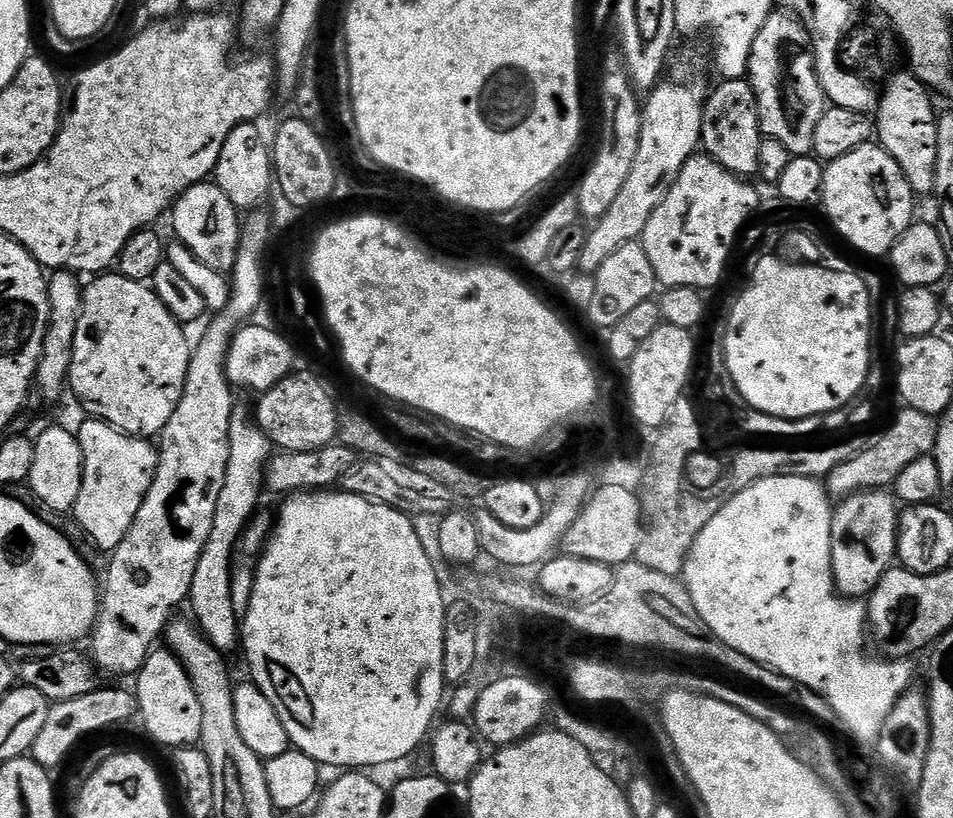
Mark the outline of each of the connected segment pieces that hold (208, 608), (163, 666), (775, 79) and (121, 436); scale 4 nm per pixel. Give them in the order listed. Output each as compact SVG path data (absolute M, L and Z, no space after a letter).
M237 407L232 414L230 430L228 431L228 465L226 466L226 478L222 482L222 494L218 494L218 506L214 510L214 526L210 530L210 538L206 538L206 546L198 558L198 566L194 570L194 582L188 591L187 603L192 604L192 616L197 628L204 633L219 652L231 654L237 651L242 640L242 620L234 606L232 597L232 574L234 563L232 564L232 551L237 551L238 543L241 541L243 532L248 521L258 510L256 503L260 500L262 493L262 469L267 465L273 455L273 445L269 444L266 434L257 426L255 419L244 408Z
M153 650L149 652L146 662L135 673L136 706L139 719L144 719L144 728L160 744L165 744L168 750L199 745L202 734L202 709L198 696L190 686L190 678L178 662L173 652Z
M774 10L766 18L762 30L758 30L758 38L754 38L754 50L750 50L746 79L754 90L754 98L758 98L761 133L769 140L782 142L782 146L790 150L792 157L813 155L814 130L818 130L818 122L826 111L826 101L822 86L818 82L816 57L812 54L810 33L792 13Z
M95 418L85 419L85 424L78 428L78 439L82 446L82 458L84 469L82 470L82 490L78 490L74 517L80 523L80 528L101 548L105 554L115 552L116 547L126 538L130 526L134 526L134 518L138 518L138 510L154 482L156 473L156 461L158 452L152 448L147 439L139 436L128 436L125 432L119 432L117 428L111 428L105 420Z

